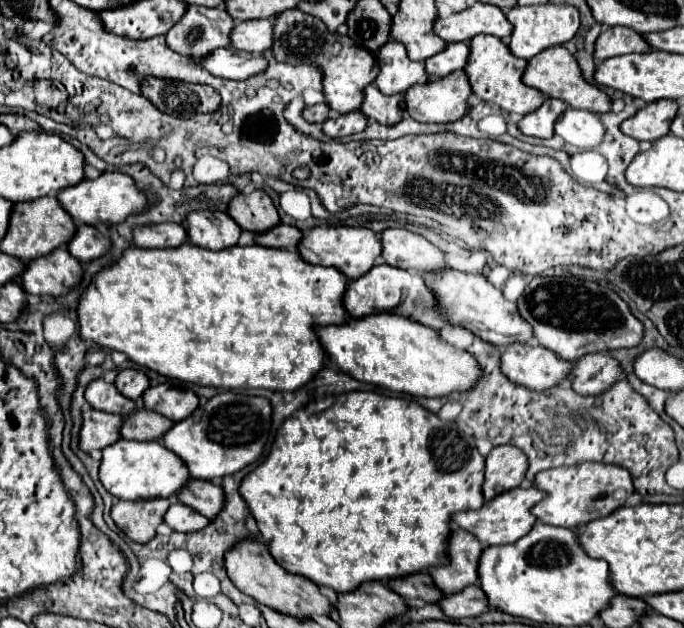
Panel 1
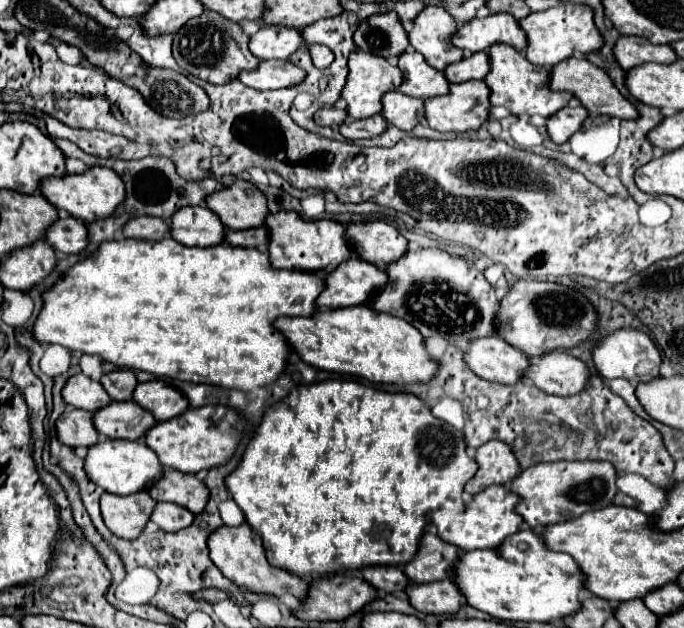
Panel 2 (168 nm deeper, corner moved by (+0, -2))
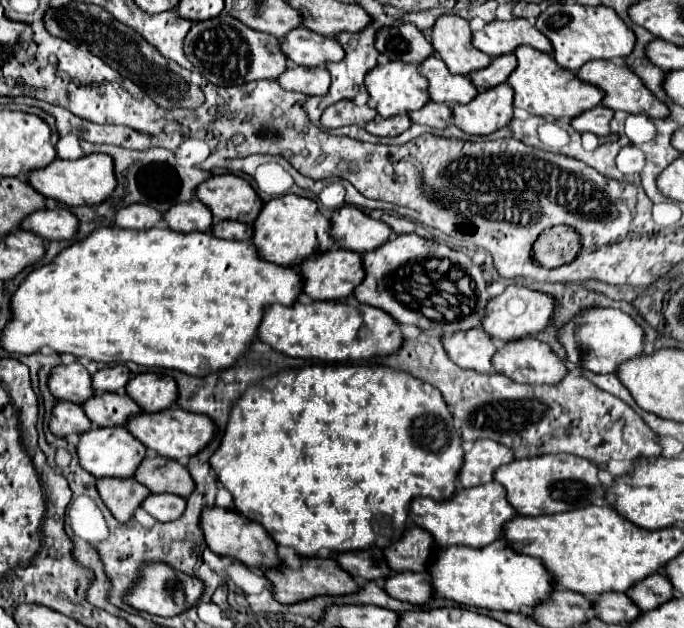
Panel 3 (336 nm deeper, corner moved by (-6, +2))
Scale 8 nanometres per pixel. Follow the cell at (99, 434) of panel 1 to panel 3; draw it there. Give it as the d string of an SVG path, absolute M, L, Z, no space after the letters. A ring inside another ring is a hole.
M58 401L54 411L52 411L52 419L50 419L50 431L56 437L66 437L70 433L86 433L92 427L90 419L84 415L82 405L76 403L68 403L68 401Z

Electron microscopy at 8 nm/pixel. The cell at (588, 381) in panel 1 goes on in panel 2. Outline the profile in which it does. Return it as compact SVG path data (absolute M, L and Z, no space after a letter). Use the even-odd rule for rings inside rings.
M550 351L550 355L542 355L536 365L530 363L524 379L532 381L544 393L574 395L584 389L588 369L580 359L568 355L566 351Z

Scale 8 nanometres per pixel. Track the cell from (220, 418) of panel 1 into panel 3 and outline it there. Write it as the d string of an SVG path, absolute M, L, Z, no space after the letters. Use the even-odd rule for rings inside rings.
M180 407L166 409L160 413L140 413L136 417L130 417L126 429L132 435L136 435L136 439L140 439L148 449L154 449L158 455L174 461L184 461L188 457L194 457L206 445L210 445L218 433L218 427L208 415L182 411Z

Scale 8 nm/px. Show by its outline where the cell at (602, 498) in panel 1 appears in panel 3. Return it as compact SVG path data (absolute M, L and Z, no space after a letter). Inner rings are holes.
M558 453L558 455L540 455L530 459L516 459L510 465L504 465L496 471L494 479L504 485L510 505L518 515L552 515L572 509L582 509L586 505L602 503L606 487L598 479L598 465L590 459Z

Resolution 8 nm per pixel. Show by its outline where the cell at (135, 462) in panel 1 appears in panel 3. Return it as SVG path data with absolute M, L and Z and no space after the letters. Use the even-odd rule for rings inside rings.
M92 427L84 435L80 435L80 443L78 443L80 465L96 479L134 477L134 473L140 467L140 463L144 461L144 457L146 457L146 447L130 431L126 431L126 427Z

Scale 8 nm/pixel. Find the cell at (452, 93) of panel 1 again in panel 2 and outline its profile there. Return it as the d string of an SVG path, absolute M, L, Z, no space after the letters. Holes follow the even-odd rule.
M466 81L450 85L450 93L442 97L432 97L424 101L426 121L432 129L452 131L452 133L472 133L478 131L490 117L490 89L484 81Z

